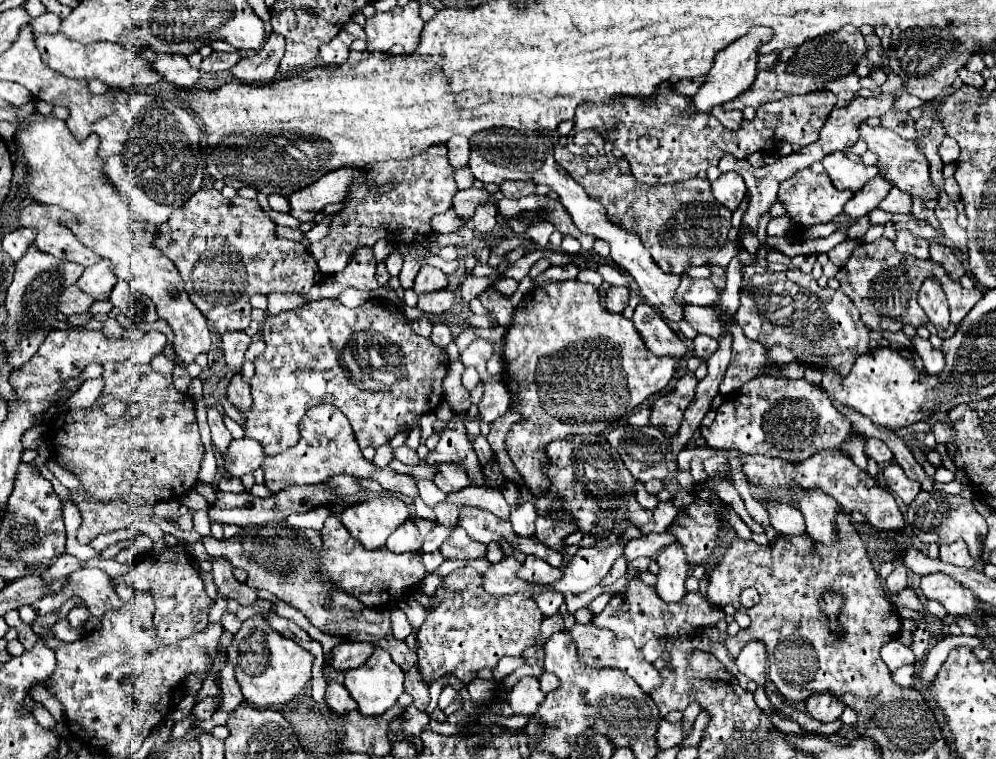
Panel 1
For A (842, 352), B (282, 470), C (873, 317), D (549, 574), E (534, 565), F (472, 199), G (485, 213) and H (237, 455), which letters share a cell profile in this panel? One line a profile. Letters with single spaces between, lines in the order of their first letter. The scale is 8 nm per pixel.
A
B
C
D E
F
G
H

